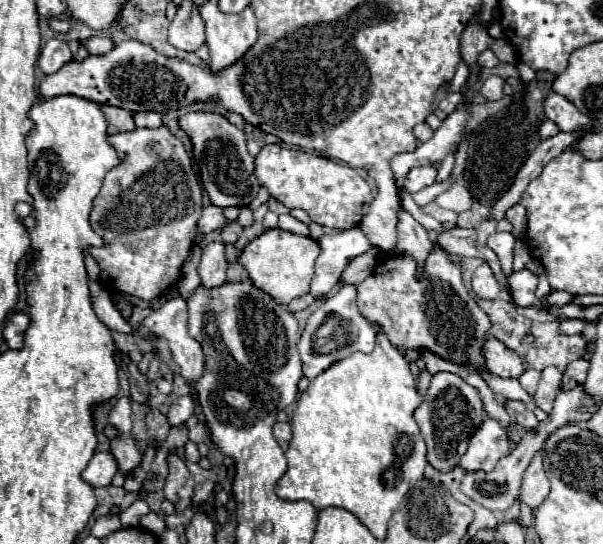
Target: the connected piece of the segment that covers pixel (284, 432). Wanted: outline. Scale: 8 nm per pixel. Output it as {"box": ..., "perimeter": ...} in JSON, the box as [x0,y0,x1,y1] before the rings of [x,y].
{"box":[273,422,291,450],"perimeter":[[[277,422],[277,424],[273,426],[273,436],[275,436],[275,440],[279,442],[279,446],[281,446],[283,450],[287,450],[287,446],[289,446],[289,442],[291,442],[291,426],[289,426],[289,422]]]}

